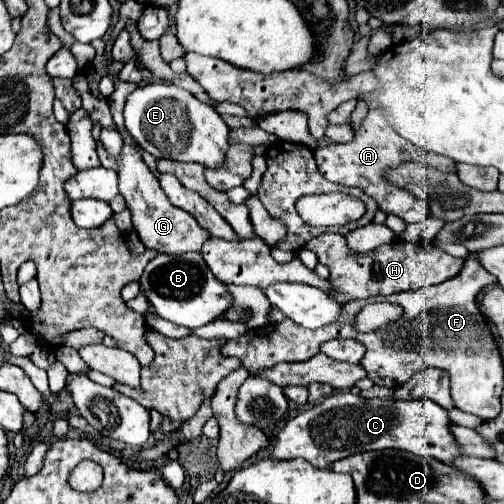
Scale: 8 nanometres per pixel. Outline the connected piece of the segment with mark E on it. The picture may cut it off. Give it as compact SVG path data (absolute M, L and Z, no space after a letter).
M149 83L129 93L125 105L125 127L131 137L157 159L199 163L203 167L217 169L223 165L225 153L229 149L229 127L221 115L211 105L201 103L189 91L171 83Z

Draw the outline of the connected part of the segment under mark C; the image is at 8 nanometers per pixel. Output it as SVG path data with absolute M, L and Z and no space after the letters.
M335 391L321 403L289 419L273 447L273 459L303 457L317 469L329 469L331 463L363 451L403 449L415 455L451 463L461 457L461 449L449 429L449 413L431 399L365 399L351 391Z

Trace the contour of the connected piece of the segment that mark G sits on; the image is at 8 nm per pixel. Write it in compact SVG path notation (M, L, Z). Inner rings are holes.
M123 143L117 163L119 163L119 191L125 197L127 209L133 215L133 227L135 227L141 243L147 249L153 249L157 253L167 253L167 255L199 251L201 243L205 243L205 239L209 239L209 235L205 235L205 231L201 231L201 227L193 219L193 215L189 215L169 203L169 199L163 195L163 189L161 189L157 177L149 171L149 167L143 161L143 149L137 143L133 143L133 145Z

